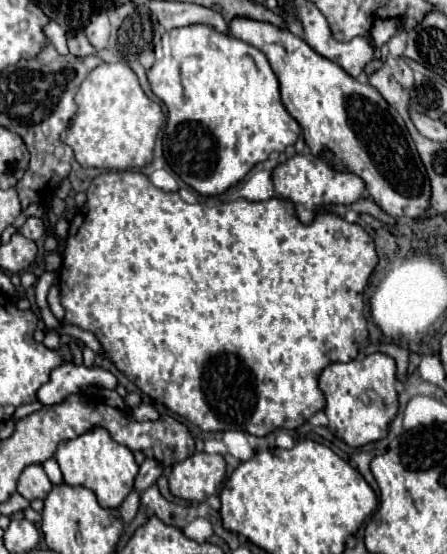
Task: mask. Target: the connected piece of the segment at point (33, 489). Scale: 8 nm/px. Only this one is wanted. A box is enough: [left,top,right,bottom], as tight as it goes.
[17,464,53,500]

